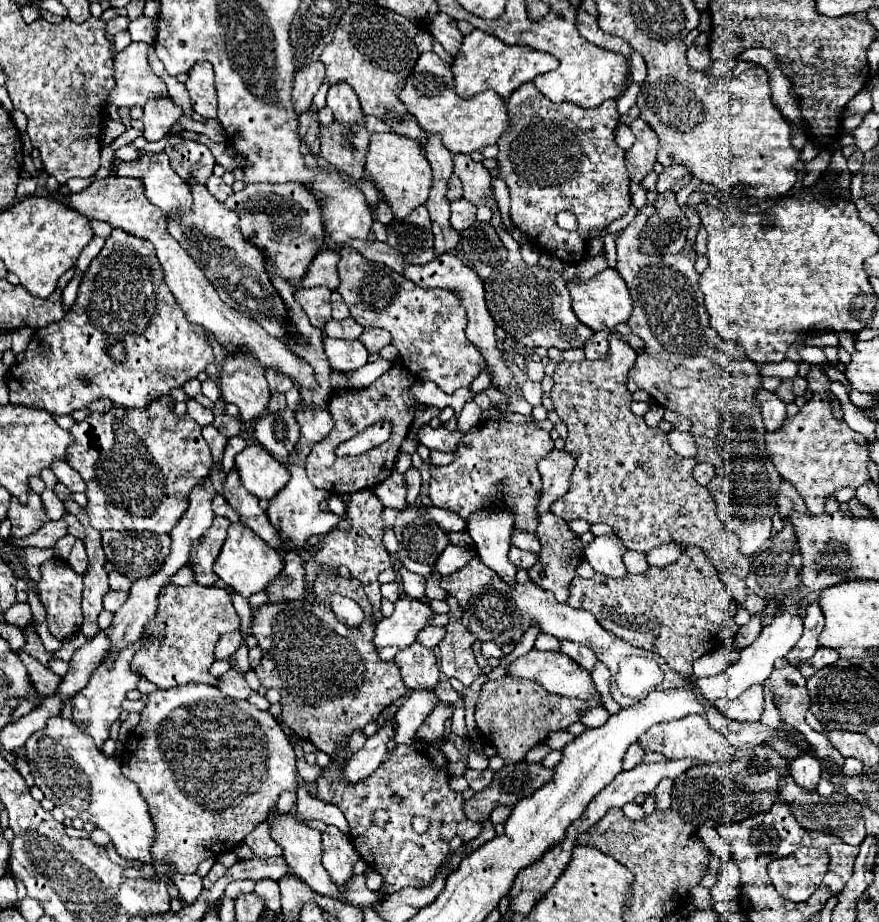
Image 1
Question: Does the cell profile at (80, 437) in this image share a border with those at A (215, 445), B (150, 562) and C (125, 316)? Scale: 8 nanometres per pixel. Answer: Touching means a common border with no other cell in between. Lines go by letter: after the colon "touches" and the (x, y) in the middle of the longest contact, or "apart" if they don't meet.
A: touches (207, 444)
B: touches (135, 530)
C: touches (137, 406)

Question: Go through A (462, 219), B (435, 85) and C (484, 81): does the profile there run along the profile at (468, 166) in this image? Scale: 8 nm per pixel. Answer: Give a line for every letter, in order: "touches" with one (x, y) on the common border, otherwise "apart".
A: touches (469, 201)
B: touches (461, 153)
C: apart

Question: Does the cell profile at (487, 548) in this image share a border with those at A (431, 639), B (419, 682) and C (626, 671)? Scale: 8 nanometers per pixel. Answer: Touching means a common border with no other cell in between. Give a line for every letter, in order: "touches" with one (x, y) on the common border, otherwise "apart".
A: apart
B: apart
C: touches (495, 572)

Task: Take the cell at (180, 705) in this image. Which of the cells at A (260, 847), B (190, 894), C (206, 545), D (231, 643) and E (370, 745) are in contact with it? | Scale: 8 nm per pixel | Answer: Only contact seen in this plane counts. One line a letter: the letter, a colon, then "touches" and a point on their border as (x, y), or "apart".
A: touches (252, 830)
B: touches (179, 870)
C: apart
D: apart
E: apart

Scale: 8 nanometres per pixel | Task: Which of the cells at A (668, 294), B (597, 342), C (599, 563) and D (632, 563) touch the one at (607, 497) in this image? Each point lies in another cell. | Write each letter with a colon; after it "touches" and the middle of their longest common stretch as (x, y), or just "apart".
A: touches (715, 505)
B: touches (606, 351)
C: touches (618, 538)
D: touches (636, 550)

